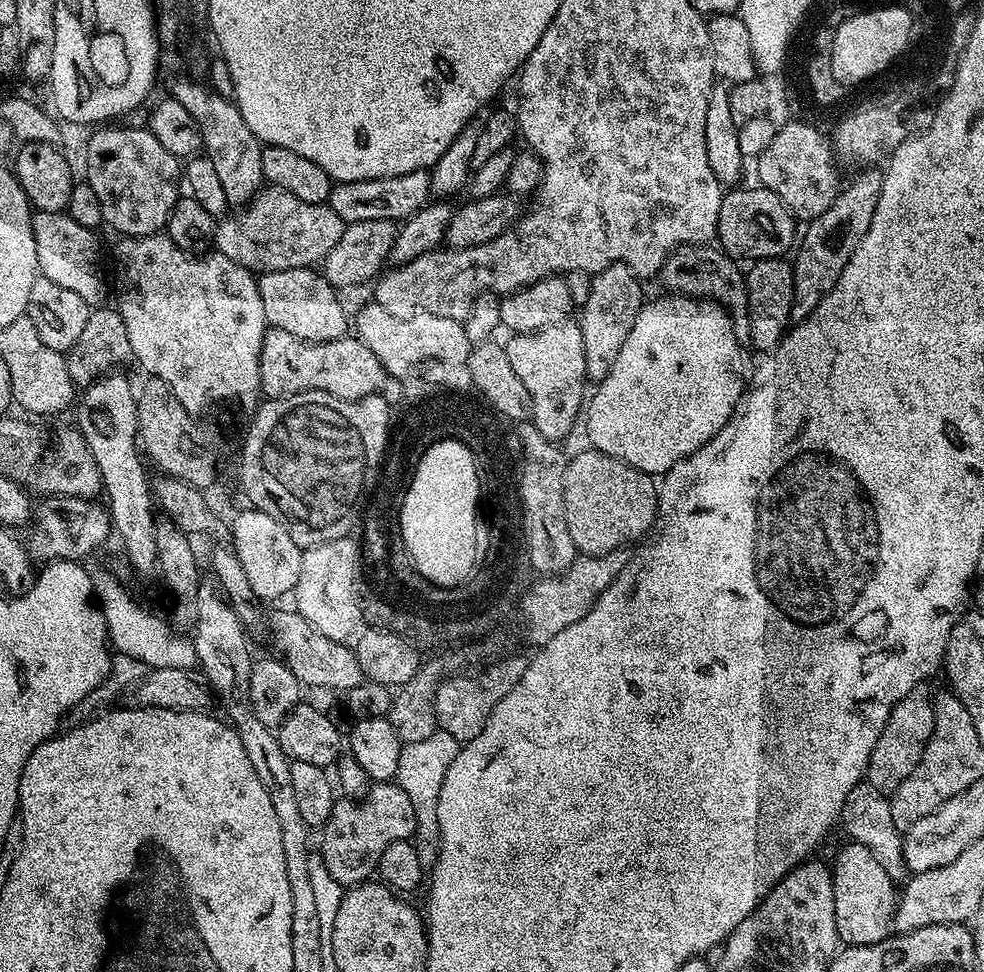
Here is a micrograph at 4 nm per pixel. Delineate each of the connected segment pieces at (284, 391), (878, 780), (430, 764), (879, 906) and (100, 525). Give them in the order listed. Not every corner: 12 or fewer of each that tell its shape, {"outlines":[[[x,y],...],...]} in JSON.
{"outlines":[[[269,327],[260,390],[361,400],[394,384],[355,335]],[[934,696],[896,703],[872,748],[866,782],[895,793],[922,758]],[[438,730],[400,750],[395,783],[426,866],[440,853],[438,794],[461,741]],[[866,846],[832,868],[836,935],[877,944],[893,931],[898,888]],[[48,496],[26,536],[36,562],[83,561],[114,532],[99,499]]]}

